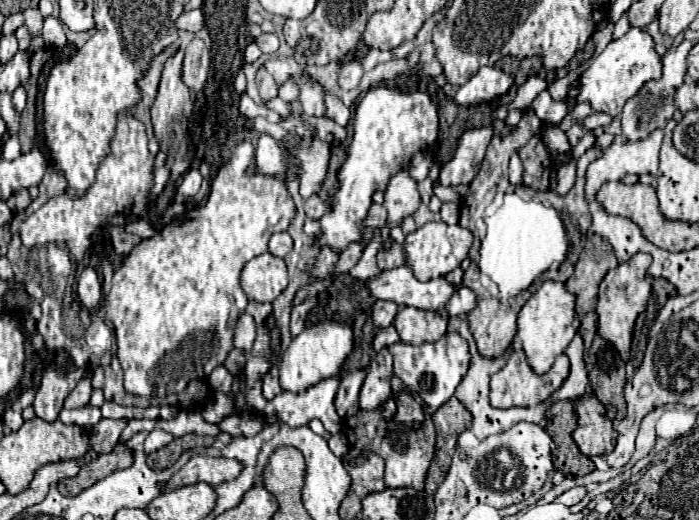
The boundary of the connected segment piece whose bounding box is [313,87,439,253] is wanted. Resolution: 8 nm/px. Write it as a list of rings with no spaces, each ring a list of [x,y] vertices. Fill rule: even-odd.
[[[387,87],[371,89],[355,109],[353,139],[347,147],[347,159],[337,173],[339,189],[331,197],[333,203],[329,213],[319,219],[321,233],[313,237],[313,245],[343,253],[349,243],[361,241],[361,227],[371,207],[373,193],[383,191],[387,187],[387,179],[395,175],[395,171],[407,169],[411,157],[437,139],[437,131],[437,109],[427,93],[403,93]]]

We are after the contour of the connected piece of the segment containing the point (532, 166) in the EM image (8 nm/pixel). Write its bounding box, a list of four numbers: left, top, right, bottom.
[519,135,553,191]

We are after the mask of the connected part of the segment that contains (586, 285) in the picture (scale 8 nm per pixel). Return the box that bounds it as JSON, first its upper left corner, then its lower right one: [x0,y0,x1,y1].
[565,237,617,315]

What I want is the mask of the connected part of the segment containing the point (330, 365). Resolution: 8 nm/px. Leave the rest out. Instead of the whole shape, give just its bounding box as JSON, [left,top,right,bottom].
[279,321,353,393]

